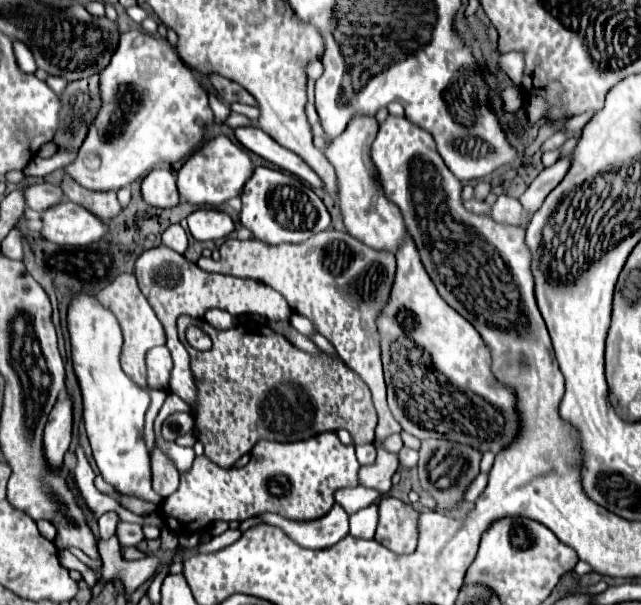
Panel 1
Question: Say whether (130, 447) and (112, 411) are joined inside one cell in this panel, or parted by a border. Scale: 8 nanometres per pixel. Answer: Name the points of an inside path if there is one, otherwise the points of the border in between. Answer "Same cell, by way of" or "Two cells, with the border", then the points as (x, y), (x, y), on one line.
Same cell, by way of (130, 436)

